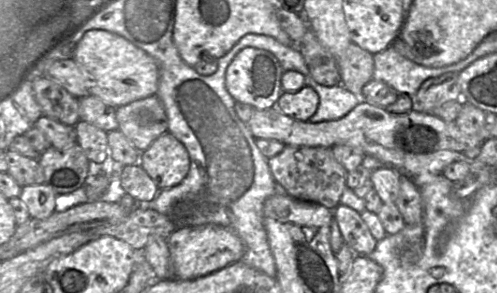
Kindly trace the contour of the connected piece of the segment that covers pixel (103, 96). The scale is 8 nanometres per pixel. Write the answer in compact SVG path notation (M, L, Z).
M105 31L87 33L73 59L89 79L90 95L114 108L156 95L159 69L154 58L125 38Z

